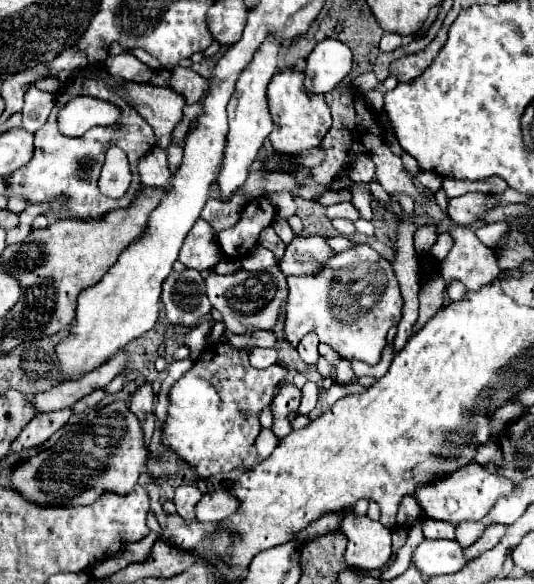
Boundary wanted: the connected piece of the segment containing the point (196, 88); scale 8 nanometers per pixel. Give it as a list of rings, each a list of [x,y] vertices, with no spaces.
[[[176,67],[176,69],[172,71],[170,87],[172,87],[176,93],[182,93],[188,105],[200,101],[200,95],[204,93],[206,85],[208,85],[208,81],[202,79],[202,77],[200,77],[198,73],[194,73],[192,69]]]

